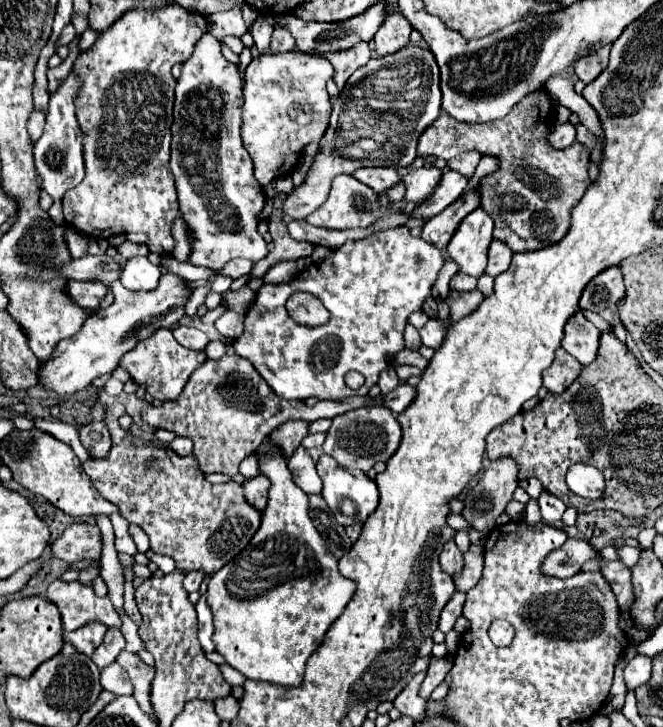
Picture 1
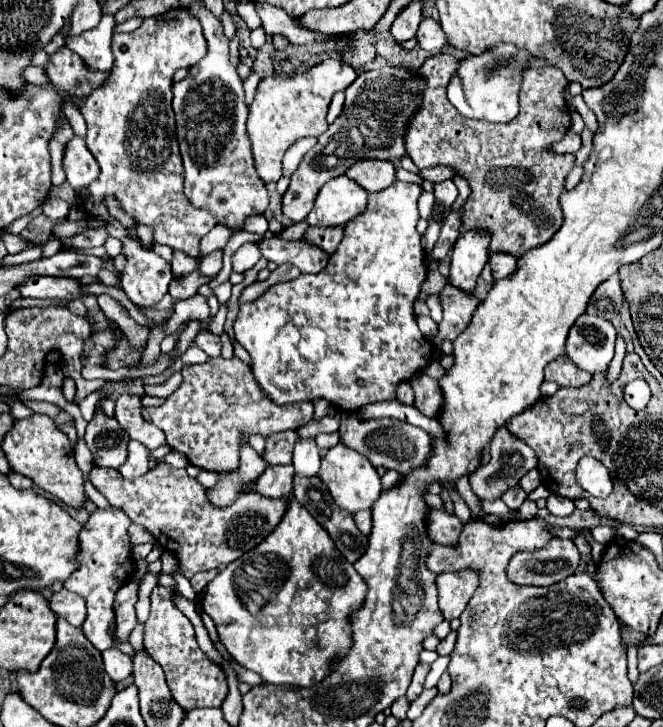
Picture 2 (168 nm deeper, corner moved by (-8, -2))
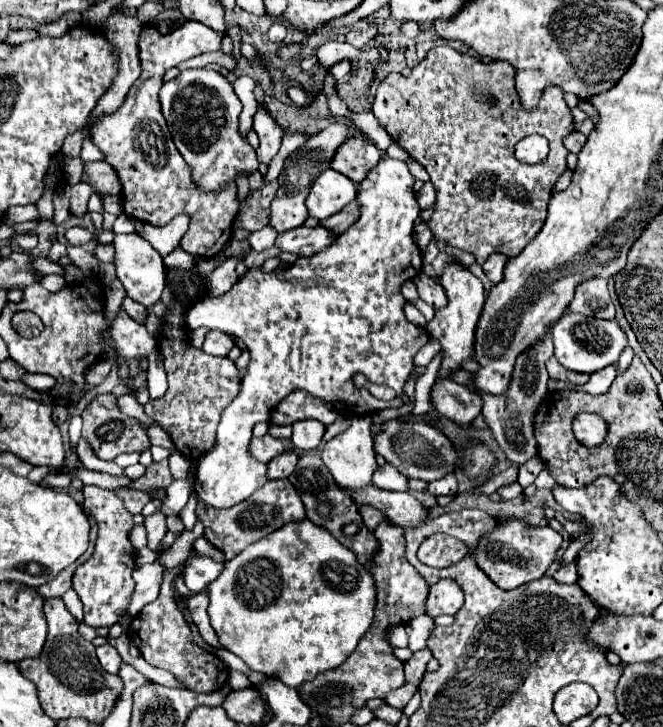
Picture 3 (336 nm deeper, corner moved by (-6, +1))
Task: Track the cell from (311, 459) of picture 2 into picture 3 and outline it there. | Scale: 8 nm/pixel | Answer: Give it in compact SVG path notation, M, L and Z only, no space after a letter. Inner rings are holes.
M299 420L293 424L293 444L299 450L315 450L317 444L323 440L325 426L317 420Z

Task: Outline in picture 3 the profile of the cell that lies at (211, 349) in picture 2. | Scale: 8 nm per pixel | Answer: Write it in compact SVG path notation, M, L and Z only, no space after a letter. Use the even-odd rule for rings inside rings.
M209 330L203 342L203 350L213 356L227 356L233 348L233 338L221 330Z

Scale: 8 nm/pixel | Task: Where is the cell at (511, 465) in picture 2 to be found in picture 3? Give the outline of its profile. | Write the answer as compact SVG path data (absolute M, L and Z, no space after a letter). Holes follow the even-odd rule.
M545 332L545 336L529 346L525 352L521 352L515 360L513 376L509 390L503 394L489 394L481 392L483 396L483 416L493 430L493 436L499 444L499 448L507 454L511 462L525 464L529 458L537 456L537 442L533 436L533 416L537 414L537 408L547 394L547 380L549 374L545 370L545 362L553 356L553 342L551 342L551 332Z

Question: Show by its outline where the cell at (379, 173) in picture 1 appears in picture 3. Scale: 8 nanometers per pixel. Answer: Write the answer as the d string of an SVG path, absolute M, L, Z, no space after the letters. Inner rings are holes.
M357 134L349 136L337 148L331 160L331 168L345 174L355 184L359 184L367 178L371 168L377 166L377 162L379 162L379 150L375 148L375 144L367 136Z

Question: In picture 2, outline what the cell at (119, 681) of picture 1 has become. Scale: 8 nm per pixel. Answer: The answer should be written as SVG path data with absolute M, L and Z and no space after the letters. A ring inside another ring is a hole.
M107 649L103 651L103 663L105 663L105 671L107 675L119 683L127 677L133 675L133 661L129 655L121 653L119 649Z

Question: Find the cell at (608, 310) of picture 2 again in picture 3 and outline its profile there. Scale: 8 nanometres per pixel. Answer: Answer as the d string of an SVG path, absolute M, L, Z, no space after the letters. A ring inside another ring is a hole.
M589 278L577 286L575 298L567 306L569 312L577 312L583 316L591 318L605 318L613 320L615 318L615 308L609 298L607 290L607 280L603 278Z

